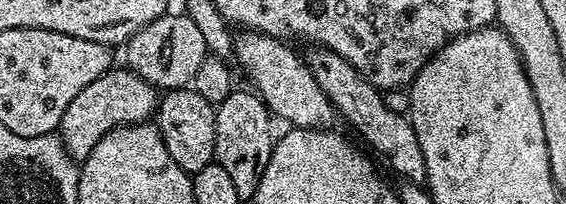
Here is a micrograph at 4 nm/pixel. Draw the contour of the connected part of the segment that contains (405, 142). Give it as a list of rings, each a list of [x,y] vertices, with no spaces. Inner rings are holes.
[[[325,47],[309,48],[304,60],[314,75],[318,87],[326,93],[339,116],[356,129],[357,133],[386,161],[387,165],[407,182],[425,184],[426,165],[419,148],[418,137],[414,134],[411,120],[403,113],[388,108],[383,92],[373,86],[364,75],[344,57],[338,56]]]

